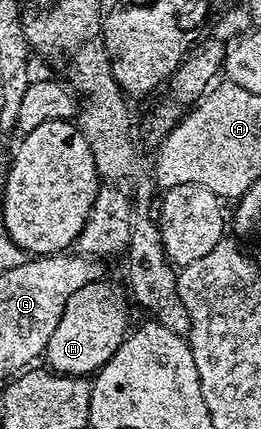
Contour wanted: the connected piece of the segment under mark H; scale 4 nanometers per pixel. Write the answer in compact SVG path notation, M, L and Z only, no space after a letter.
M107 281L90 282L85 284L85 288L77 288L77 292L69 296L65 312L61 312L61 320L57 323L53 336L49 336L45 351L46 365L54 373L94 375L110 360L113 352L117 352L117 348L127 337L127 321L131 318L130 312L127 311L128 295L122 285L114 286Z

